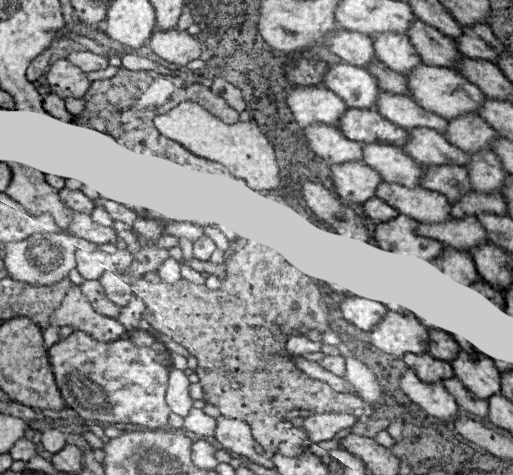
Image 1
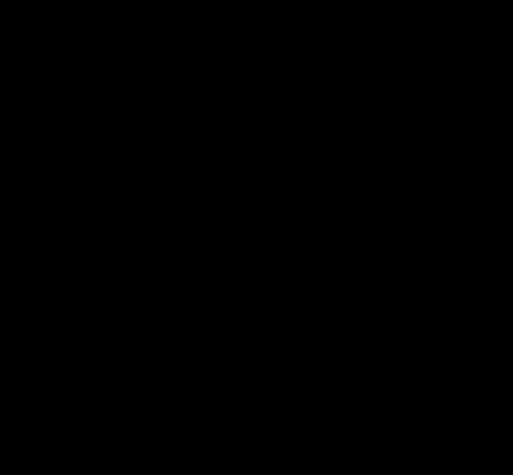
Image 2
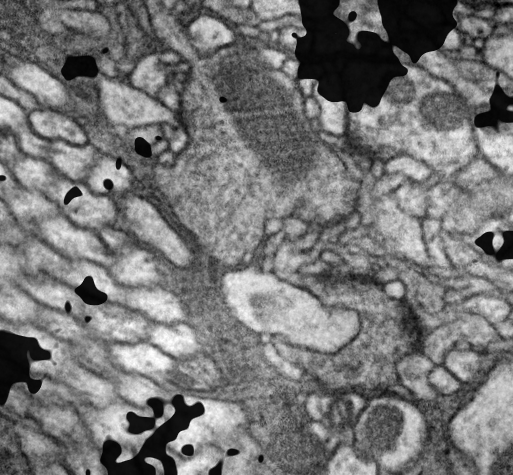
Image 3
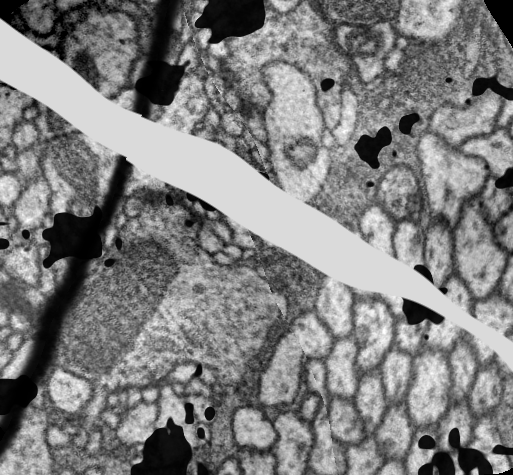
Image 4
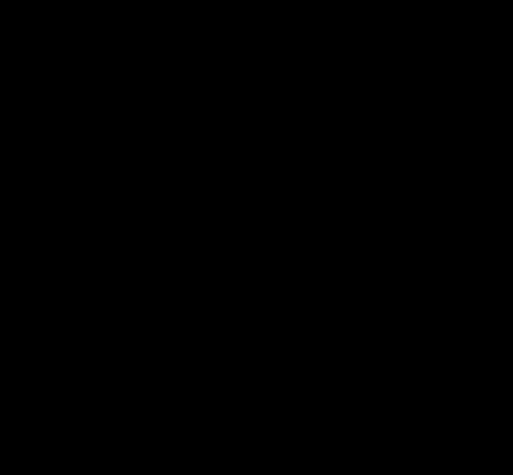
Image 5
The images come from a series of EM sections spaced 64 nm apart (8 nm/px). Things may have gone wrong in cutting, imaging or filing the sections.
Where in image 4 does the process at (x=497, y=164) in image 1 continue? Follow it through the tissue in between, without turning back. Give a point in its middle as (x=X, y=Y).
(x=363, y=459)

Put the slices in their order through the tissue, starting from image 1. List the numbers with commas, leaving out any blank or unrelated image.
1, 3, 4

